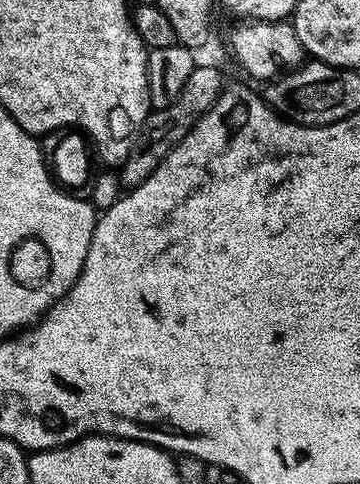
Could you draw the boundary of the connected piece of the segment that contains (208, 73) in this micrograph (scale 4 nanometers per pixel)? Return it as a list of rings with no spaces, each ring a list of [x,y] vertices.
[[[198,63],[191,70],[179,98],[175,98],[171,106],[150,111],[133,147],[129,149],[129,156],[119,169],[122,189],[132,190],[147,182],[149,175],[161,165],[163,158],[167,158],[169,151],[179,142],[183,142],[183,138],[187,138],[187,134],[191,134],[193,127],[205,117],[207,110],[215,106],[226,84],[227,81],[221,77],[221,72],[215,65]]]

